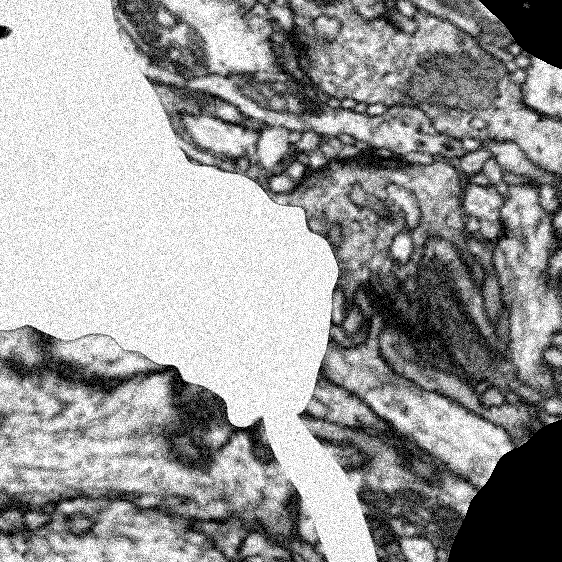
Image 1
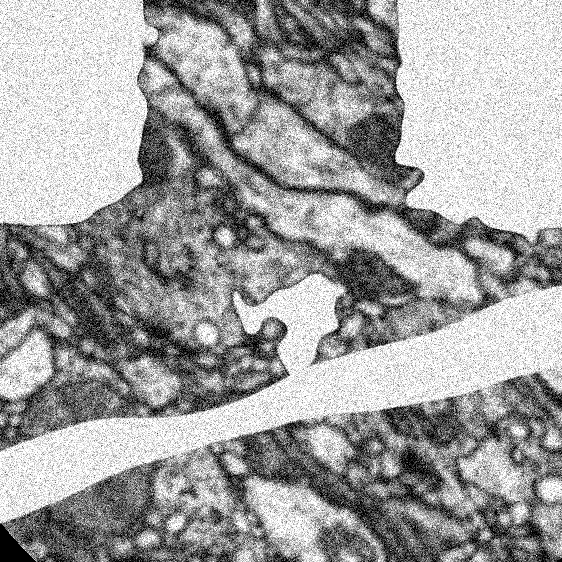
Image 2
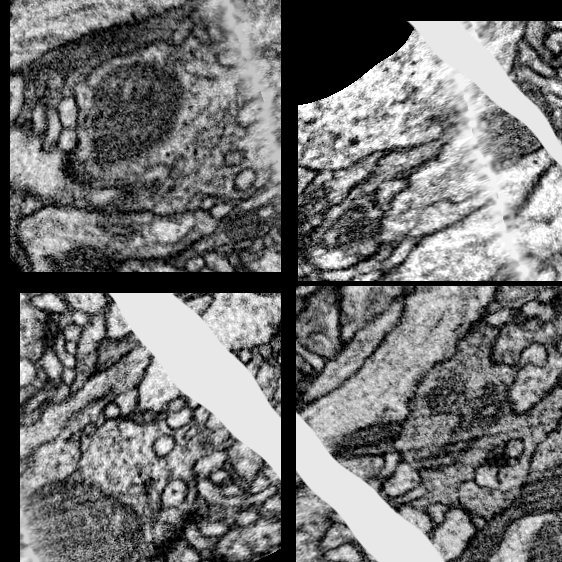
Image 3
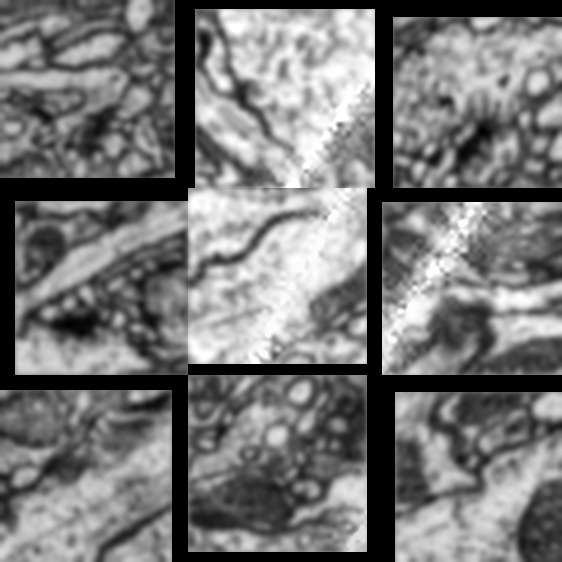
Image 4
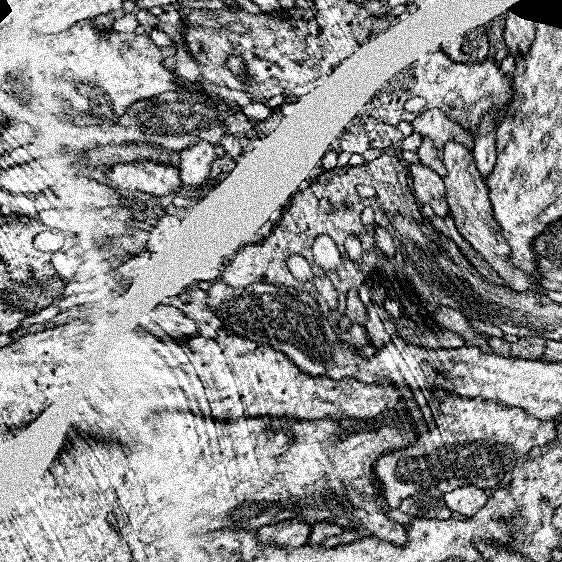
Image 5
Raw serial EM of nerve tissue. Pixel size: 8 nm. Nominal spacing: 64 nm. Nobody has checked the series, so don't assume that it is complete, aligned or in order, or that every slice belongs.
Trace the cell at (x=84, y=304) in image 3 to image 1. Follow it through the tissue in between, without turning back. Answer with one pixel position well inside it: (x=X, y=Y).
(x=274, y=144)

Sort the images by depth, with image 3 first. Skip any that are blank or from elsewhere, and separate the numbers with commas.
3, 2, 1, 5, 4

